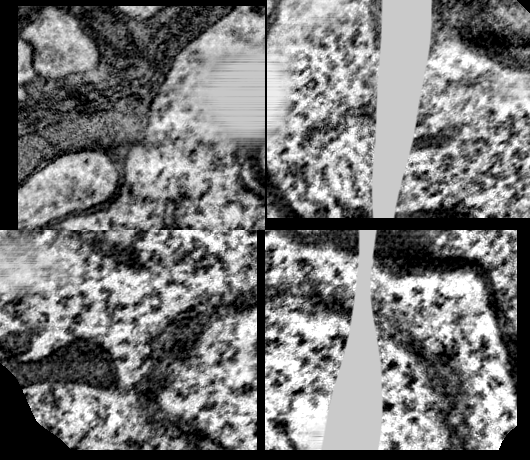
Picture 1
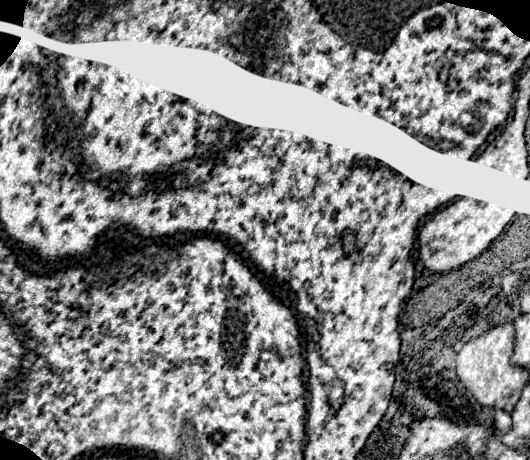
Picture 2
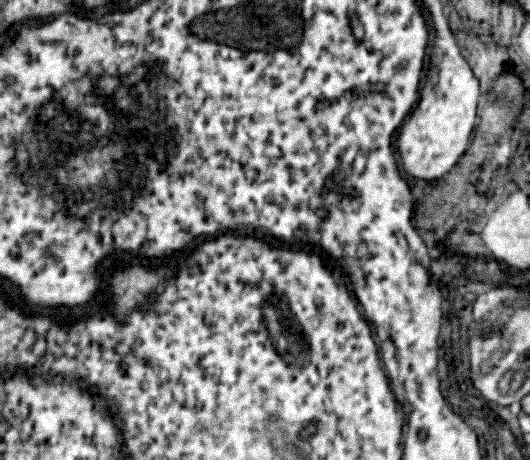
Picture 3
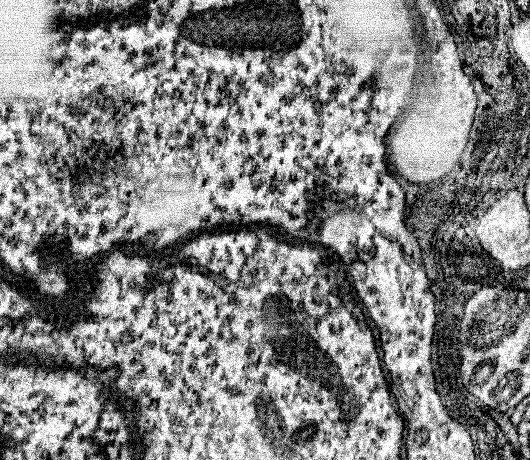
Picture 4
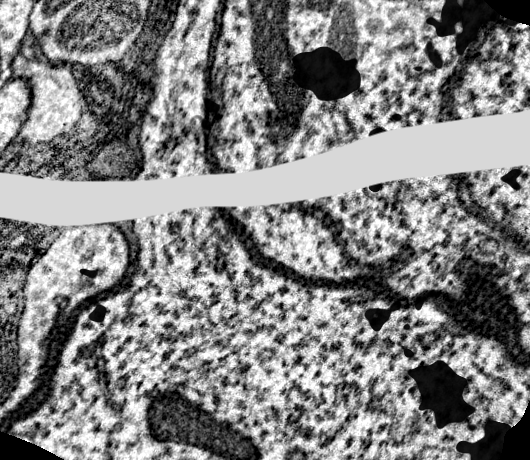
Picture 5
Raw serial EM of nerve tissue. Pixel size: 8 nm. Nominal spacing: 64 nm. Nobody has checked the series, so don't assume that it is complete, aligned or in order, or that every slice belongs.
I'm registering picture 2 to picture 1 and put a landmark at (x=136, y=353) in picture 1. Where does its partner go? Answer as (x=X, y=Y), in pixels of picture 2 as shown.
(x=322, y=42)

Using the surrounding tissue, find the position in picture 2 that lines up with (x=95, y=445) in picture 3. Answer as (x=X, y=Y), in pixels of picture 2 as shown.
(x=15, y=362)

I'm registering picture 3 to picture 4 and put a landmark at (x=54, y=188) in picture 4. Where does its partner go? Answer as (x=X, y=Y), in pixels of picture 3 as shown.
(x=54, y=188)

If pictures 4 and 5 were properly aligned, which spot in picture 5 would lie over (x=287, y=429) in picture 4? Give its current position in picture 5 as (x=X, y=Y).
(x=330, y=14)

